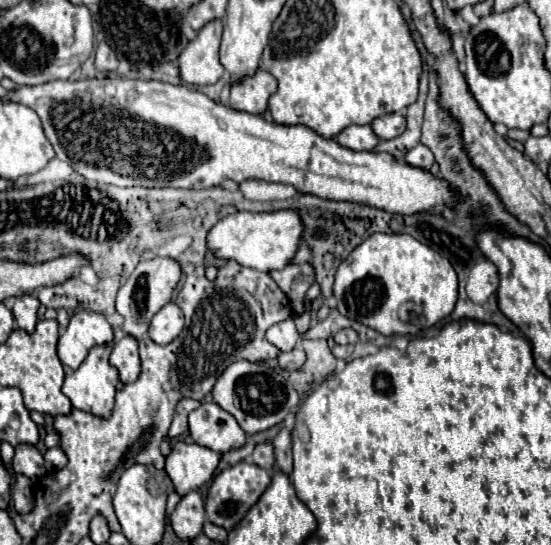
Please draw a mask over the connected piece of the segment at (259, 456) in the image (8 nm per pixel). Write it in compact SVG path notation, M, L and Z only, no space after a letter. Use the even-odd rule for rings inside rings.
M266 440L266 442L258 444L258 446L254 448L254 452L252 452L252 460L254 460L254 464L258 464L260 468L264 468L264 470L272 472L272 470L274 470L274 464L276 464L272 442L270 442L270 440Z

